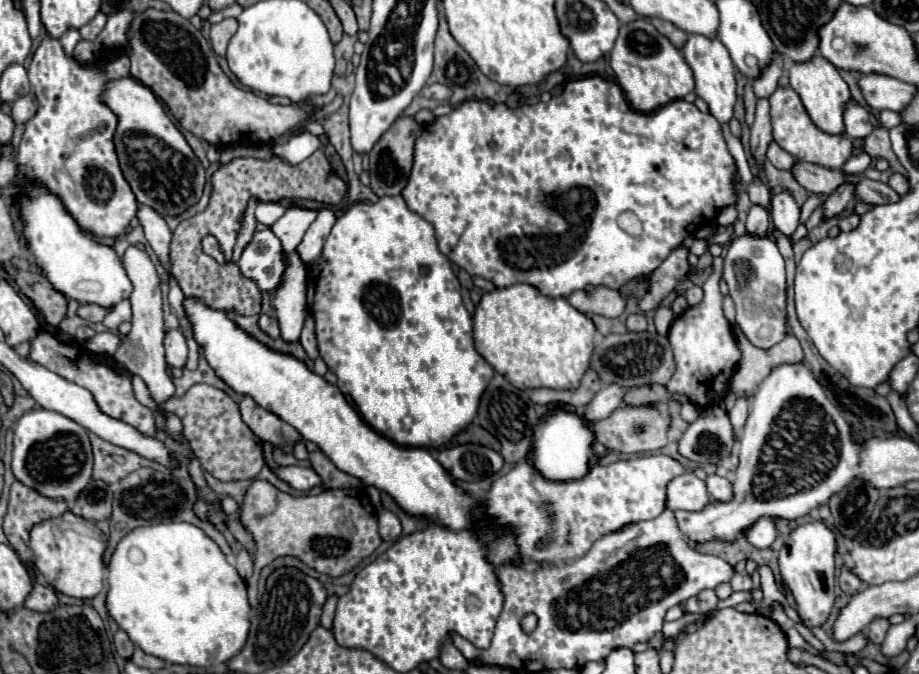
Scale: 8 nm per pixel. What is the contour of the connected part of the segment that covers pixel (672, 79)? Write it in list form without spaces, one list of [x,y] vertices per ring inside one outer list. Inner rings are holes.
[[[633,21],[619,29],[619,37],[611,51],[611,69],[627,101],[639,113],[657,111],[675,99],[683,99],[695,89],[693,71],[685,63],[681,51],[645,21]]]

